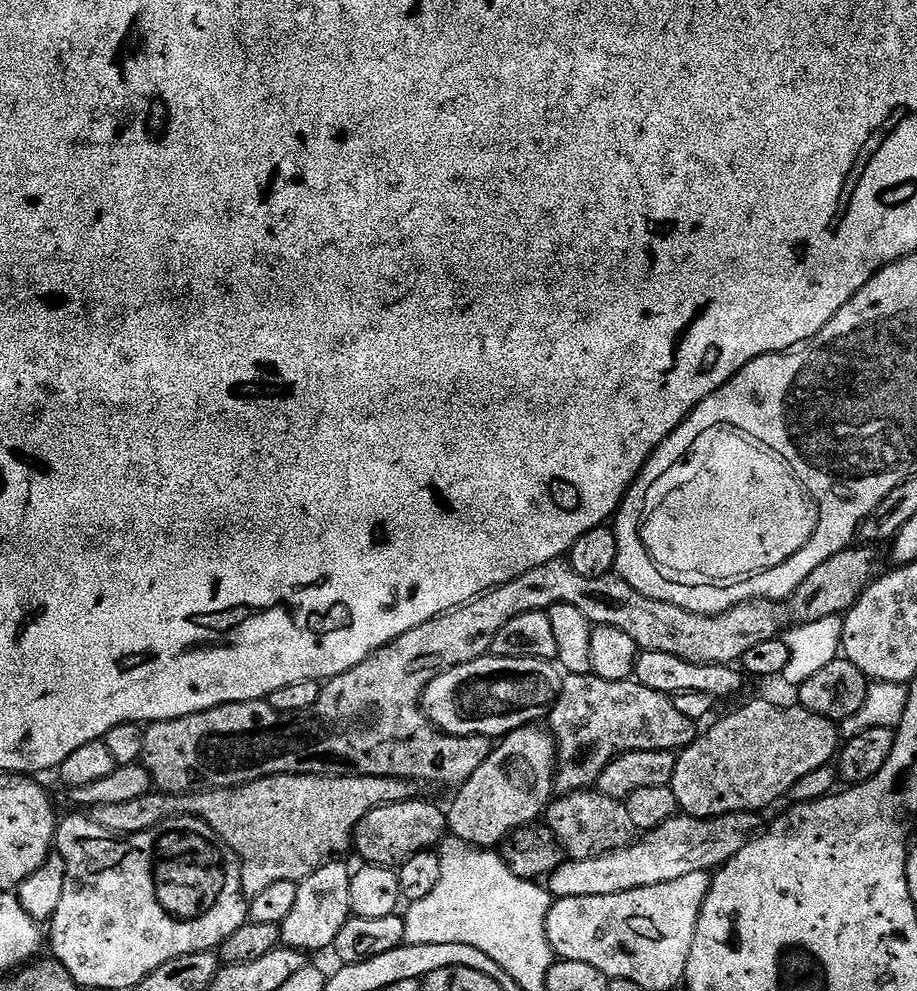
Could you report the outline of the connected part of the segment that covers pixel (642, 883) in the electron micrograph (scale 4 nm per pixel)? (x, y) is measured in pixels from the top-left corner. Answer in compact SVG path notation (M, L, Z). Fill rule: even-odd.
M752 810L728 812L725 816L711 818L677 814L651 831L645 831L637 844L629 842L623 848L613 848L611 852L565 859L547 877L546 887L556 900L590 898L622 894L626 890L645 888L682 878L686 874L715 869L738 854L738 850L742 850L742 846L752 839L752 823L756 816L757 813Z

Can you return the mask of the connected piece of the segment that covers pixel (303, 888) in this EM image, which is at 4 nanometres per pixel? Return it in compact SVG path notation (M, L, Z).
M336 863L324 864L314 874L299 881L298 898L290 914L280 924L280 943L283 947L296 948L305 954L320 952L323 948L331 949L342 929L349 927L352 872L346 865Z

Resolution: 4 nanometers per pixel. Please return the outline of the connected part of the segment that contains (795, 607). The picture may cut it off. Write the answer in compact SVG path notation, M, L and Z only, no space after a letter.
M849 546L843 548L843 550L838 554L834 554L829 560L819 564L819 566L817 566L814 571L804 579L799 587L797 587L796 591L793 592L787 600L777 602L767 598L757 598L751 602L737 604L736 607L732 608L728 612L721 612L719 616L707 616L703 612L691 612L686 608L679 608L678 606L667 604L661 600L652 600L649 596L644 596L638 590L634 590L625 580L621 580L619 575L609 574L606 576L599 576L597 580L591 580L590 578L586 578L582 574L575 572L575 570L565 563L563 559L551 560L542 566L531 568L529 572L522 574L517 580L512 580L508 584L502 584L500 587L492 589L491 592L485 592L484 595L477 596L471 604L466 604L463 608L456 608L453 612L444 612L441 616L434 617L433 620L426 622L422 626L411 628L410 631L406 634L402 634L394 642L390 642L386 645L386 647L379 648L377 652L371 652L371 654L358 666L346 670L340 676L333 676L331 680L327 681L327 683L321 687L318 702L314 702L314 706L310 706L306 710L302 710L301 712L280 712L277 708L272 707L271 703L269 703L267 699L247 700L241 704L223 704L222 706L211 708L205 712L183 716L177 720L155 721L147 725L144 733L144 755L142 760L150 769L150 775L157 785L173 784L176 788L182 787L183 784L192 784L196 779L205 780L205 782L208 783L205 785L217 789L234 788L241 784L249 784L251 780L259 780L266 776L324 774L329 771L328 764L332 763L352 764L351 771L358 776L391 777L405 782L411 782L411 780L434 780L438 784L453 784L453 786L459 786L472 777L474 770L478 770L478 766L482 766L482 762L486 762L486 758L490 758L490 754L494 747L493 741L491 741L487 735L483 735L480 740L466 740L463 736L449 736L448 733L440 731L439 728L436 729L435 732L428 732L428 728L424 728L424 720L420 720L420 714L424 710L422 707L424 692L427 690L430 681L441 679L441 677L451 672L452 669L456 668L459 664L469 664L470 661L478 659L479 656L489 655L489 653L493 651L496 636L502 630L502 626L506 626L514 618L518 618L527 612L543 612L547 609L553 608L556 604L569 604L570 606L578 606L578 610L582 610L582 614L586 614L586 618L592 621L593 625L599 626L601 624L609 624L615 628L626 630L633 638L635 638L636 643L640 645L641 649L670 652L675 656L682 657L684 660L690 660L694 664L731 665L733 662L739 661L741 657L743 657L744 652L750 650L750 646L754 646L763 640L770 640L779 637L781 633L783 633L780 631L782 631L783 628L790 627L791 624L800 626L805 622L828 622L833 618L840 618L848 613L848 611L850 611L850 609L858 602L860 596L867 591L869 585L877 575L876 552L872 549L875 547L856 547L857 546Z

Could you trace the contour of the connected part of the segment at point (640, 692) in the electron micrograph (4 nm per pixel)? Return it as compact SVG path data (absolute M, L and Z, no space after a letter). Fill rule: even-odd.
M591 674L563 677L560 697L550 709L552 725L550 731L558 745L558 771L554 776L557 793L582 792L591 789L599 781L601 770L626 752L666 752L683 750L693 744L698 735L697 721L691 720L678 710L675 699L669 693L650 690L637 684L635 679L610 682Z

